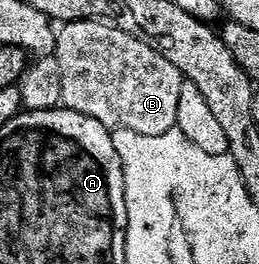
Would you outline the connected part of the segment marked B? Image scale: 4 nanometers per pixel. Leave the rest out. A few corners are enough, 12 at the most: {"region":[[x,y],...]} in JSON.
{"region":[[105,21],[55,38],[63,108],[164,135],[182,72]]}

